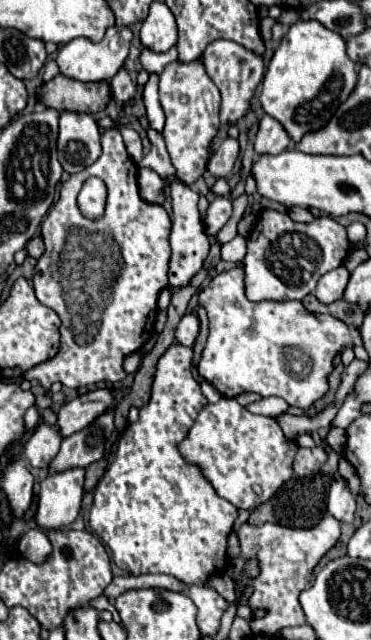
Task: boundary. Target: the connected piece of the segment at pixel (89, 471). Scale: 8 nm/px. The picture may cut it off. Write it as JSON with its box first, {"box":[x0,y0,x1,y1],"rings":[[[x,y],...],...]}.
{"box":[84,461,106,493],"rings":[[[96,461],[96,463],[92,463],[90,467],[86,467],[86,481],[84,481],[86,493],[90,493],[90,491],[96,487],[96,483],[100,481],[100,477],[102,477],[104,471],[106,471],[104,467],[106,467],[104,461]]]}

